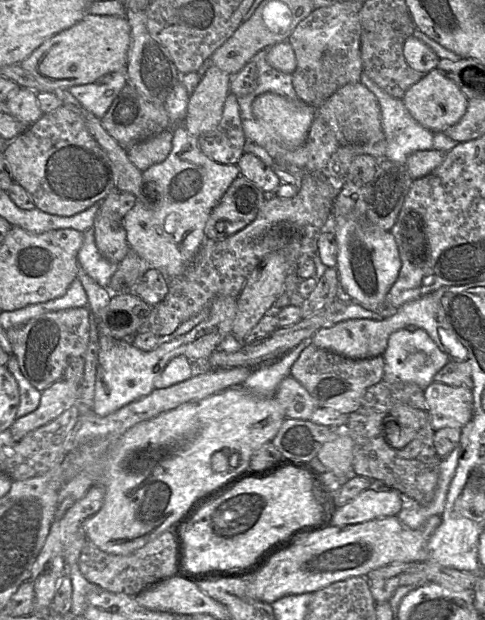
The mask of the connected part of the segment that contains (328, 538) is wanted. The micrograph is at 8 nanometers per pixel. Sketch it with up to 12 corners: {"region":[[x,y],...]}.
{"region":[[441,523],[331,526],[269,557],[246,595],[273,603],[427,560]]}

